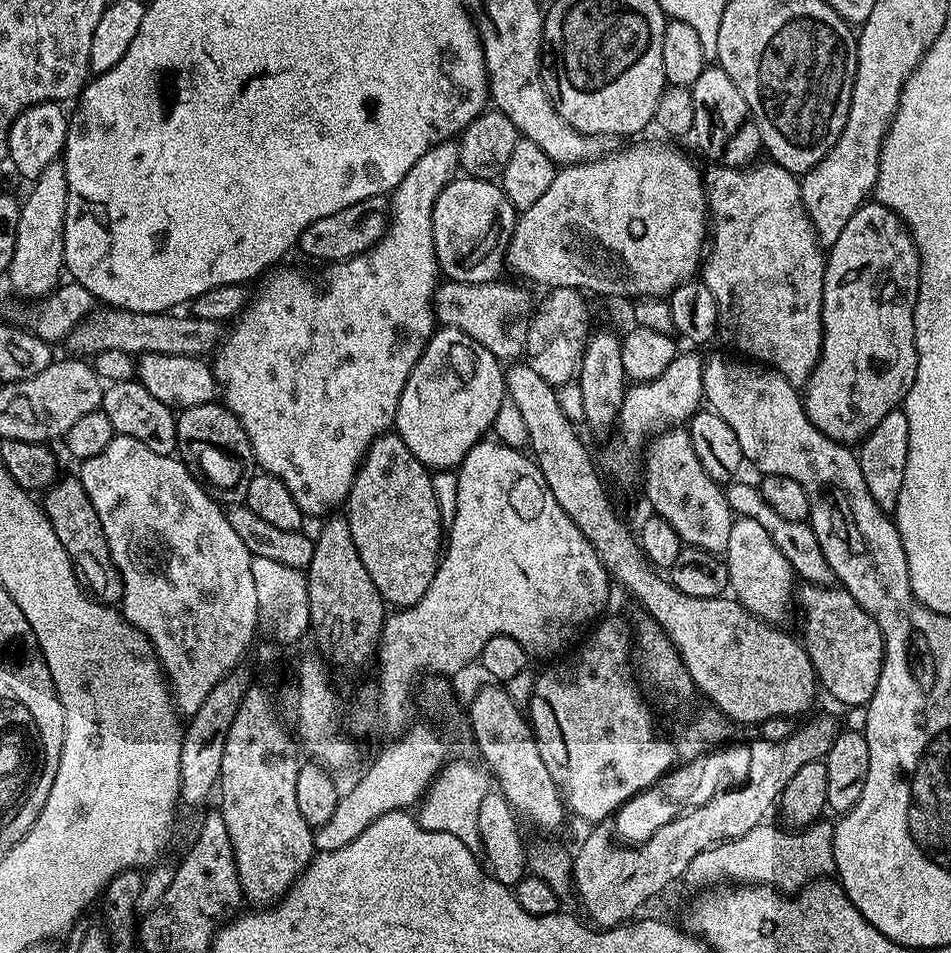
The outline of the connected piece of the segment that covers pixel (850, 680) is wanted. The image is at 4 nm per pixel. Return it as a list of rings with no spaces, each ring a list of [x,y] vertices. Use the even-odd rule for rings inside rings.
[[[805,583],[803,587],[798,592],[800,620],[804,623],[802,643],[816,671],[819,687],[823,691],[825,688],[840,704],[849,704],[852,708],[859,704],[860,707],[867,705],[878,686],[878,678],[884,665],[884,635],[882,630],[878,630],[878,622],[874,622],[874,618],[870,618],[870,614],[866,614],[866,610],[862,610],[862,606],[858,606],[858,602],[854,602],[852,595],[842,587],[809,583]]]

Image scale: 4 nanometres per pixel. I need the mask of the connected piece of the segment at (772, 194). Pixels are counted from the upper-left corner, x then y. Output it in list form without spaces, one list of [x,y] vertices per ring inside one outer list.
[[[753,162],[743,168],[712,166],[712,169],[706,172],[708,215],[710,217],[710,247],[702,260],[702,279],[706,286],[710,286],[710,294],[714,294],[714,302],[718,302],[719,339],[721,341],[724,339],[730,347],[737,348],[737,350],[732,349],[737,353],[743,354],[761,365],[773,368],[776,372],[780,372],[782,378],[786,378],[791,384],[803,386],[808,383],[808,375],[814,370],[822,350],[822,338],[824,337],[824,331],[822,330],[822,286],[824,285],[826,252],[816,236],[810,218],[806,214],[806,206],[802,202],[800,181],[797,173],[771,162],[760,163]]]

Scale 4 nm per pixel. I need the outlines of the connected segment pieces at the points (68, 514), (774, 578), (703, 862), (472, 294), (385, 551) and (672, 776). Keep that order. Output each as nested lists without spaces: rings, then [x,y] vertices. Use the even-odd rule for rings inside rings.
[[[72,474],[57,479],[51,488],[43,493],[42,507],[46,518],[50,518],[50,526],[54,526],[54,534],[58,534],[58,542],[66,546],[66,554],[70,554],[72,565],[77,573],[92,572],[88,580],[92,583],[90,592],[99,603],[109,606],[119,605],[124,587],[118,570],[110,566],[106,534],[102,530],[102,522],[98,522],[98,514],[86,494],[86,486],[82,486],[79,475]]]
[[[741,516],[733,519],[730,530],[730,542],[726,549],[728,566],[728,583],[735,599],[753,616],[760,617],[768,623],[780,624],[786,616],[786,611],[792,607],[794,596],[782,596],[786,588],[794,588],[794,573],[790,562],[774,546],[770,534],[754,522],[754,518]]]
[[[819,820],[797,832],[788,834],[783,827],[765,822],[754,826],[737,839],[721,841],[694,856],[684,875],[692,886],[709,888],[725,882],[762,883],[790,894],[799,891],[805,884],[831,875],[833,866],[833,830],[831,821]]]
[[[446,280],[437,287],[433,304],[437,321],[443,327],[460,329],[469,334],[476,342],[490,350],[497,359],[514,360],[525,351],[528,324],[534,311],[534,299],[532,300],[526,289],[508,284],[506,280],[478,284]]]
[[[385,434],[368,447],[346,501],[346,519],[350,536],[354,538],[354,546],[358,550],[358,558],[362,558],[366,574],[370,574],[370,582],[378,586],[380,597],[387,605],[397,609],[408,608],[418,602],[422,594],[426,594],[426,586],[430,586],[442,559],[440,503],[432,478],[433,473],[422,462],[418,462],[414,454],[410,454],[410,449],[400,436]]]
[[[732,743],[691,757],[686,764],[669,769],[648,788],[628,799],[614,814],[615,835],[628,844],[644,843],[666,822],[690,809],[697,809],[716,792],[744,784],[750,770],[749,743]]]

